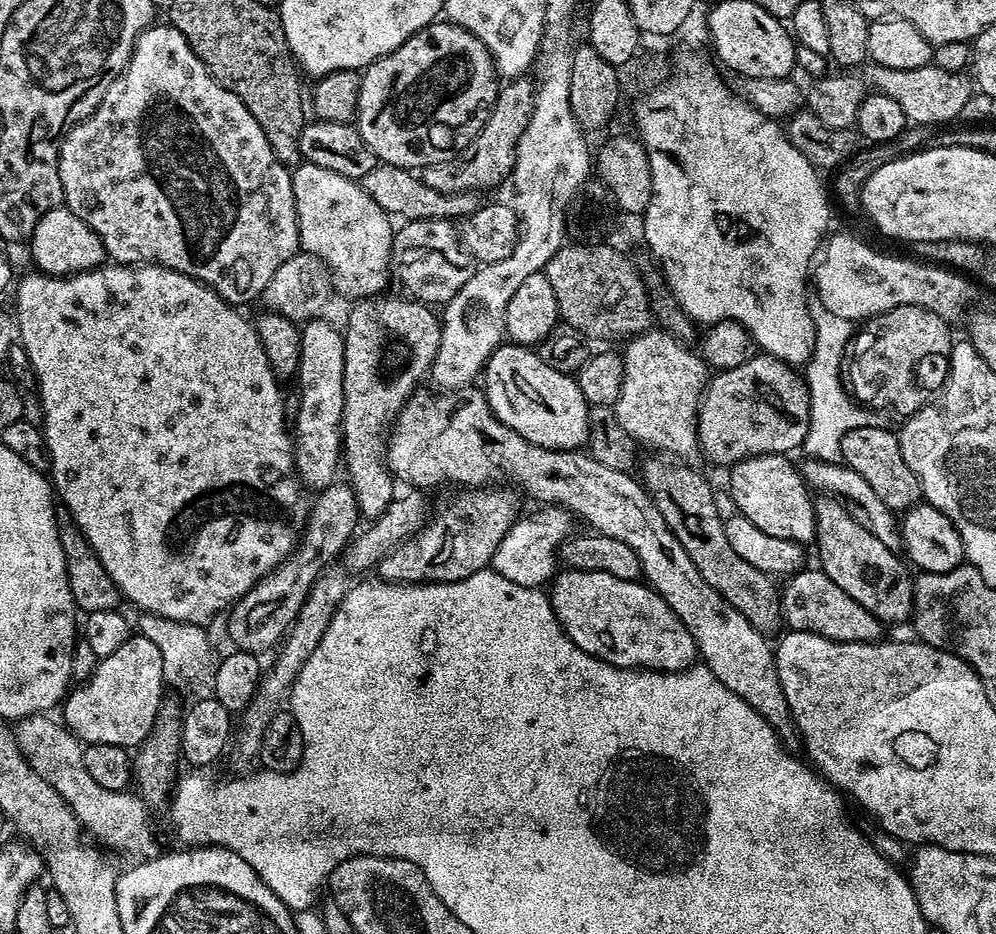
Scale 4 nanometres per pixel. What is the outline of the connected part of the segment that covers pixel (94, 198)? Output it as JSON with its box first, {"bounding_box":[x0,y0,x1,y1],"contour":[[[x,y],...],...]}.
{"bounding_box":[59,23,301,304],"contour":[[[167,23],[159,24],[142,33],[126,70],[117,78],[114,86],[106,90],[106,98],[102,98],[98,110],[94,110],[90,118],[75,124],[59,141],[64,204],[75,216],[82,218],[82,222],[86,222],[86,226],[90,226],[90,230],[94,230],[98,238],[102,238],[104,254],[109,261],[129,266],[159,264],[162,268],[169,268],[199,280],[201,284],[216,291],[227,304],[248,304],[255,296],[257,299],[263,294],[274,278],[275,271],[291,256],[301,251],[292,174],[276,157],[270,142],[266,142],[266,134],[262,134],[262,126],[254,122],[254,114],[250,114],[250,110],[242,106],[242,102],[229,88],[223,88],[209,74],[177,28]]]}

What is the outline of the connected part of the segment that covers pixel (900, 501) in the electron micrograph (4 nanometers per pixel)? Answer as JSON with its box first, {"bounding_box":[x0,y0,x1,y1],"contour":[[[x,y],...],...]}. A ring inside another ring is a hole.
{"bounding_box":[840,424,921,514],"contour":[[[867,424],[858,430],[850,430],[842,438],[840,458],[850,470],[862,474],[862,478],[874,489],[874,494],[894,513],[903,514],[915,504],[921,503],[920,479],[906,466],[902,458],[900,437],[895,431],[880,424]]]}

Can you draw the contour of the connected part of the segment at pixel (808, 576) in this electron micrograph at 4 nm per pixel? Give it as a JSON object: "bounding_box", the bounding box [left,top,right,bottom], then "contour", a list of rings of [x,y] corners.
{"bounding_box":[780,570,882,644],"contour":[[[800,570],[787,577],[788,585],[783,585],[780,592],[780,606],[782,609],[782,620],[793,632],[813,632],[819,636],[825,636],[831,640],[842,642],[858,642],[859,644],[870,644],[881,639],[880,631],[882,625],[866,606],[858,606],[838,582],[830,579],[823,570],[806,572]]]}

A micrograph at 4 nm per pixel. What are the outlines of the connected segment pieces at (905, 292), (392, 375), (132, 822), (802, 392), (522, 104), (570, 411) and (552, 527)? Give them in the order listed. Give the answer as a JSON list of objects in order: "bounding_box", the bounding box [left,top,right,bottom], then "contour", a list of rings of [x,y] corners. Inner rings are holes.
[{"bounding_box":[814,232,969,322],"contour":[[[834,232],[823,241],[822,255],[814,264],[816,294],[820,298],[818,302],[830,314],[853,322],[867,322],[873,316],[881,316],[898,306],[922,306],[949,322],[955,322],[960,315],[961,317],[965,315],[964,307],[968,304],[967,282],[969,281],[961,273],[931,262],[921,262],[916,258],[903,260],[900,256],[887,256],[886,253],[871,248],[866,241],[859,240],[852,232]]]},{"bounding_box":[342,294,440,522],"contour":[[[381,294],[378,296],[370,296],[366,300],[355,301],[351,305],[352,313],[348,316],[348,328],[343,329],[344,333],[344,422],[342,425],[342,464],[346,469],[348,467],[348,480],[353,492],[356,493],[356,502],[359,509],[368,508],[368,512],[372,512],[372,522],[379,517],[376,512],[380,512],[380,508],[386,510],[387,506],[394,499],[392,492],[392,484],[394,485],[394,477],[388,471],[388,466],[385,460],[386,456],[386,441],[390,435],[390,429],[396,419],[396,415],[400,413],[400,409],[408,401],[409,396],[417,391],[416,383],[420,379],[427,377],[432,370],[432,363],[438,354],[438,346],[440,345],[440,320],[438,319],[431,307],[426,304],[417,302],[412,298],[403,298],[399,300],[396,296],[388,296],[389,294]]]},{"bounding_box":[15,714,157,858],"contour":[[[44,714],[26,716],[15,725],[16,741],[30,766],[38,774],[42,774],[42,778],[46,778],[46,782],[50,782],[50,786],[54,786],[58,794],[62,794],[76,819],[101,840],[99,843],[105,849],[117,848],[120,852],[136,856],[132,858],[151,858],[157,855],[156,836],[148,825],[149,805],[131,791],[115,792],[98,786],[98,782],[94,782],[94,778],[90,778],[90,773],[86,770],[81,741],[63,723],[55,724],[48,719],[52,718]]]},{"bounding_box":[696,354,810,466],"contour":[[[757,354],[750,362],[734,366],[725,372],[717,371],[709,379],[700,397],[700,413],[696,415],[696,439],[699,451],[712,464],[731,466],[747,456],[778,452],[792,454],[804,443],[810,426],[810,394],[803,375],[795,367],[767,354]]]},{"bounding_box":[422,78,537,194],"contour":[[[512,78],[508,84],[499,89],[496,94],[496,105],[490,110],[482,130],[462,150],[459,156],[449,160],[447,164],[432,164],[423,169],[422,178],[426,186],[445,194],[455,192],[479,193],[480,188],[496,188],[504,179],[513,175],[516,147],[534,113],[537,85],[528,78]]]},{"bounding_box":[482,343,588,450],"contour":[[[501,343],[484,365],[482,391],[490,410],[510,430],[543,448],[580,450],[588,439],[587,398],[572,376],[550,370],[531,347]]]},{"bounding_box":[490,506,566,588],"contour":[[[548,506],[540,511],[544,512],[524,516],[521,520],[519,517],[512,524],[505,538],[499,543],[490,565],[493,571],[502,574],[510,582],[518,582],[518,586],[540,588],[547,585],[558,568],[558,546],[564,543],[566,531],[564,532],[563,526],[556,521],[555,507]]]}]

